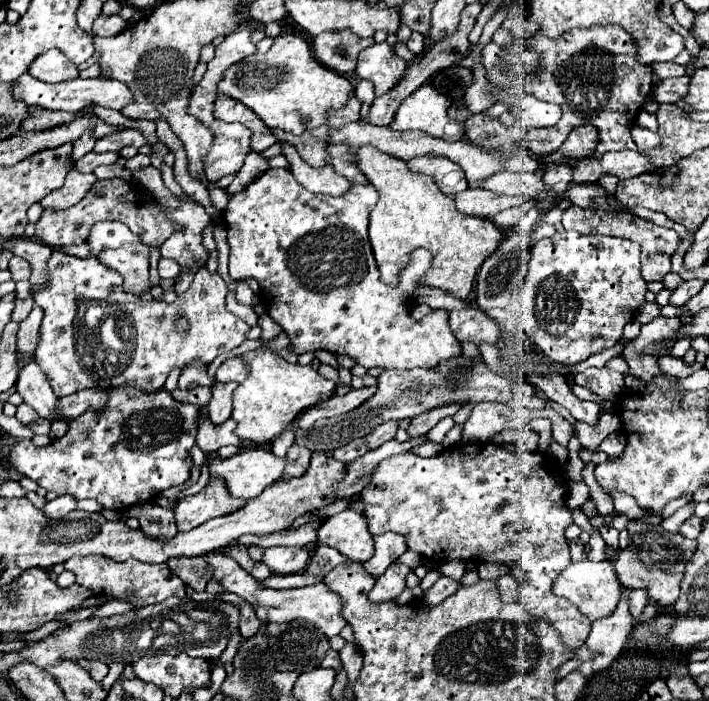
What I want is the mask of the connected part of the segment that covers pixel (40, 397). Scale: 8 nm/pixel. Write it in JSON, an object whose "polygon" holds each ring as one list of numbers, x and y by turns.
{"polygon":[[25,358,21,364,19,378,17,378,17,392,29,406,33,406,39,412,41,418,47,418,51,422,63,420,57,412,59,396,55,396,45,374,39,370,33,358]]}

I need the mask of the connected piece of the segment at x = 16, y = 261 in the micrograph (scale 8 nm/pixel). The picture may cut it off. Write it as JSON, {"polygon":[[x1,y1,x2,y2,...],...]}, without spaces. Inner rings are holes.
{"polygon":[[13,256,13,258,9,260,9,272,11,272,13,280,15,280,15,282,19,282,19,280,29,280,31,268,27,266,27,262,25,262,23,258]]}

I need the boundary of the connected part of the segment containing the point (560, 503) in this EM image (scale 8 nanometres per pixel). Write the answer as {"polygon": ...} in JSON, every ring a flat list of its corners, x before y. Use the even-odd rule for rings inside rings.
{"polygon":[[485,442,449,448,433,458,423,458,417,454,391,456,377,466,371,484,361,492,361,500,365,502,365,518,373,536,389,530,399,532,407,538,409,550,439,562,459,558,505,564,510,572,496,580,503,602,519,604,527,614,531,614,531,626,535,622,547,622,547,626,553,626,559,632,567,648,577,650,589,636,591,620,585,618,569,601,555,596,551,590,551,582,571,562,565,528,573,524,573,518,565,504,565,494,565,472,557,462,553,462,551,456,541,452,511,454,497,444]]}

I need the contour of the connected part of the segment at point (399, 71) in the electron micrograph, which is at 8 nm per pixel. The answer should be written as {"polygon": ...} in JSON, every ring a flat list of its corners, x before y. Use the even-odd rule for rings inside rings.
{"polygon":[[387,42,373,44,363,54,359,54,357,76,367,78,375,84,375,96,387,94,405,74,405,60,397,58]]}

